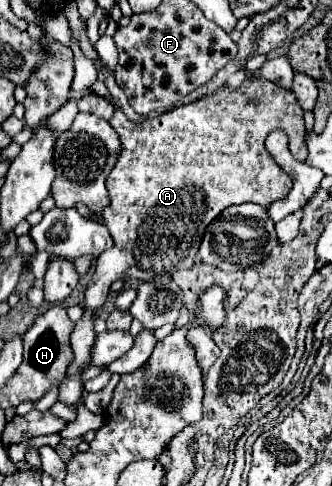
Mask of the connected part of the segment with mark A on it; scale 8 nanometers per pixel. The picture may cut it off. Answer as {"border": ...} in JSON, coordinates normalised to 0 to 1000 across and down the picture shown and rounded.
{"border":[[[747,160],[729,177],[693,181],[675,177],[645,189],[645,198],[620,198],[608,206],[572,210],[560,218],[536,218],[476,243],[452,243],[434,255],[404,259],[361,222],[349,222],[337,247],[337,263],[355,272],[367,309],[355,333],[343,337],[319,387],[331,395],[331,420],[301,436],[307,461],[325,469],[343,510],[307,519],[295,527],[295,547],[277,568],[277,580],[259,593],[253,609],[253,646],[229,663],[217,683],[217,724],[223,741],[199,761],[199,774],[223,774],[223,765],[247,765],[259,757],[259,741],[271,741],[271,716],[283,716],[289,683],[283,658],[295,638],[313,630],[331,588],[355,572],[386,576],[464,576],[482,568],[512,568],[536,556],[578,551],[590,535],[596,506],[608,498],[620,465],[687,424],[765,416],[783,424],[813,424],[825,412],[855,407],[873,387],[873,362],[831,337],[825,321],[801,309],[801,280],[825,267],[855,267],[870,280],[870,309],[883,321],[916,333],[925,305],[916,292],[916,230],[892,210],[880,185],[843,185],[819,169],[789,160]]]}

